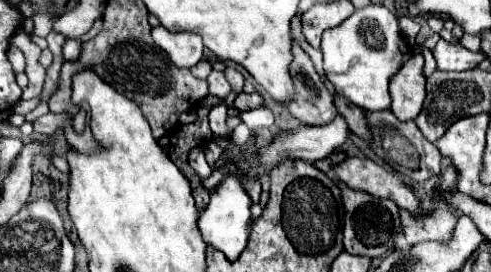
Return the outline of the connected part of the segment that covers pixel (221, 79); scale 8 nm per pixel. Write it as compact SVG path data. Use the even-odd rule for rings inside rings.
M211 71L211 75L207 77L207 83L209 83L209 93L217 99L225 99L231 93L231 87L221 71Z

